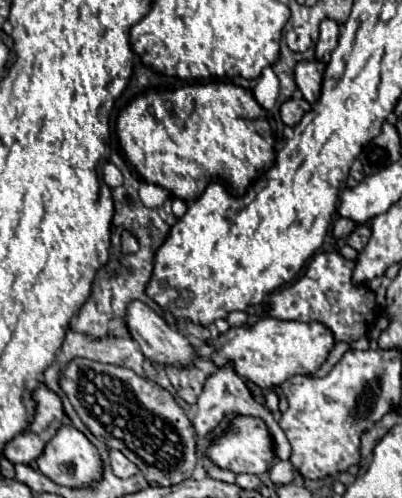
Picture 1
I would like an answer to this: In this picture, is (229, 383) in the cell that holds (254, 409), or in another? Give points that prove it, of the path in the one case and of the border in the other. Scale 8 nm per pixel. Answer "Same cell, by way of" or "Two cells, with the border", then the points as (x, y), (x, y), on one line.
Same cell, by way of (238, 399)

